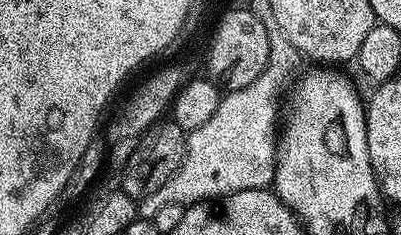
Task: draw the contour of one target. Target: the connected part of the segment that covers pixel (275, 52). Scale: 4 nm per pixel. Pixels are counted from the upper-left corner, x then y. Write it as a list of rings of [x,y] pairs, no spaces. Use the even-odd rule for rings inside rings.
[[[277,29],[271,30],[268,61],[266,68],[260,73],[260,77],[256,77],[256,81],[252,81],[252,85],[244,85],[244,89],[225,92],[216,113],[212,113],[212,118],[204,125],[200,125],[200,129],[187,134],[186,156],[180,169],[167,183],[160,185],[160,189],[156,189],[156,193],[141,200],[141,214],[146,217],[151,216],[153,211],[161,209],[166,203],[190,207],[193,203],[217,201],[226,195],[240,193],[244,189],[269,188],[274,182],[274,169],[278,166],[280,140],[280,107],[278,111],[278,102],[281,99],[283,102],[284,92],[291,86],[295,76],[299,74],[298,59],[300,60],[300,52],[288,42],[285,33]]]

